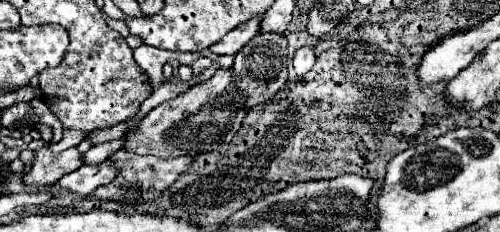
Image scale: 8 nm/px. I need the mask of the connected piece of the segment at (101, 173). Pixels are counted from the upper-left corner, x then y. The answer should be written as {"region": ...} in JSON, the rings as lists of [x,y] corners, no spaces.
{"region":[[[105,160],[101,164],[83,164],[71,174],[65,174],[65,178],[57,182],[57,186],[77,192],[81,196],[87,196],[95,188],[109,184],[117,174],[119,174],[119,168],[113,164],[113,160]]]}

